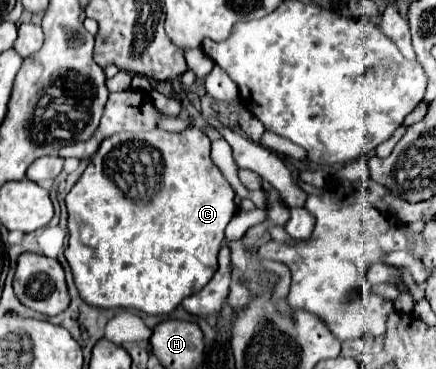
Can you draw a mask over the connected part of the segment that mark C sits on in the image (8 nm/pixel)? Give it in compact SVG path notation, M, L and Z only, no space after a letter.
M191 127L183 133L169 133L163 129L145 131L141 135L117 133L117 135L111 135L109 139L105 139L101 143L101 147L97 149L97 153L91 157L91 163L87 165L81 179L73 185L73 189L65 197L65 205L67 205L67 213L69 213L69 247L65 249L65 257L71 265L75 285L77 285L81 299L89 305L103 307L103 309L137 309L137 311L145 311L149 315L171 313L187 295L201 291L201 287L205 287L209 283L209 279L215 275L217 253L219 253L221 243L225 241L225 227L237 213L237 205L235 205L233 197L235 197L235 193L233 193L231 185L227 183L227 179L223 177L219 167L211 161L209 137L197 127Z

